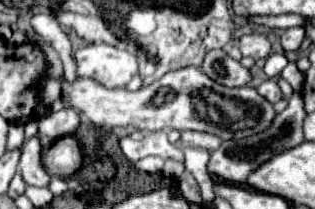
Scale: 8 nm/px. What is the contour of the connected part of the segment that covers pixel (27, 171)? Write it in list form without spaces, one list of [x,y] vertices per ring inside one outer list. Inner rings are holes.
[[[34,135],[24,143],[18,163],[18,171],[24,177],[24,181],[34,187],[46,187],[50,181],[50,175],[44,171],[40,155],[42,155],[42,145],[40,139]]]

